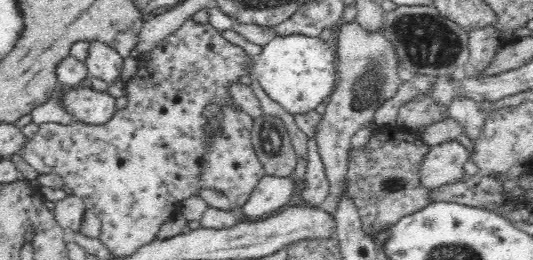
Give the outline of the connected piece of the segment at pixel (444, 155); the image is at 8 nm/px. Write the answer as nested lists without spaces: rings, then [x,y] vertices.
[[[457,138],[429,146],[420,171],[422,184],[434,189],[463,178],[466,175],[464,164],[468,160],[468,149]]]

